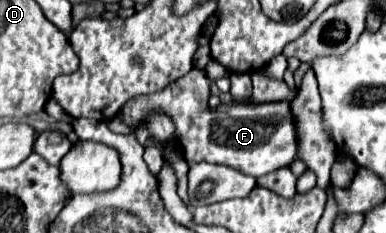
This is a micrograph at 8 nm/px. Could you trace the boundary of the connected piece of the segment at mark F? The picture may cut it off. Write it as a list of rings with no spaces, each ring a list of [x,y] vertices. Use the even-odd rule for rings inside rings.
[[[194,68],[182,80],[176,80],[162,91],[154,92],[154,96],[138,96],[138,100],[130,100],[130,104],[122,106],[122,112],[118,116],[128,126],[136,128],[142,118],[150,110],[166,110],[166,114],[172,116],[176,124],[176,140],[182,144],[182,152],[186,162],[210,162],[210,164],[224,164],[230,168],[240,170],[248,176],[264,176],[278,168],[290,166],[294,160],[298,160],[298,134],[294,132],[294,116],[290,116],[290,102],[270,102],[270,104],[240,104],[240,106],[218,106],[216,110],[208,108],[208,96],[210,96],[210,80],[204,70]]]

